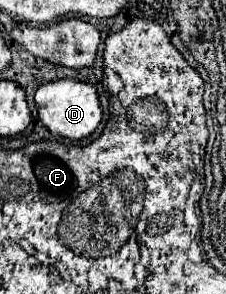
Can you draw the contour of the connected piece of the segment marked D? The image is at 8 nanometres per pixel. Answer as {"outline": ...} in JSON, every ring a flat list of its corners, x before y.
{"outline":[[56,79,36,89,34,101,38,107,38,119,50,129,50,133,62,135,72,141,88,137,102,121,102,107,100,107,98,91,90,83,82,83,74,79]]}

